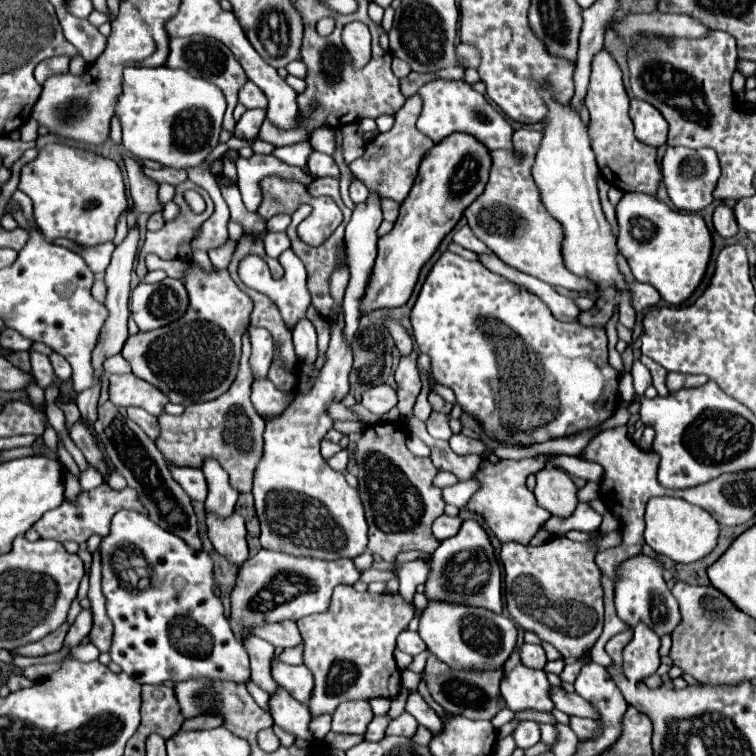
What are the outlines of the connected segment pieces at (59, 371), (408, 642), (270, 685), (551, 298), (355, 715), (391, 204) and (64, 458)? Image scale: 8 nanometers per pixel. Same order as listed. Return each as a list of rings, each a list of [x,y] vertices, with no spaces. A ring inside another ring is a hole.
[[[52,352],[52,354],[50,354],[50,364],[52,364],[56,376],[58,376],[62,382],[68,382],[68,380],[70,380],[70,364],[66,362],[66,358],[62,358],[60,354]]]
[[[412,630],[400,632],[400,636],[396,640],[396,646],[398,646],[398,650],[402,650],[402,652],[406,652],[410,656],[416,656],[416,654],[426,650],[424,640],[418,636],[418,632],[412,632]]]
[[[252,638],[244,646],[246,646],[248,654],[250,654],[252,680],[262,690],[272,692],[276,688],[276,682],[272,680],[272,674],[270,674],[270,664],[272,664],[272,658],[274,658],[274,646],[268,644],[266,640],[260,640],[260,638]]]
[[[480,254],[478,260],[480,260],[488,270],[492,270],[492,272],[504,276],[506,280],[510,280],[510,282],[514,282],[514,284],[518,284],[518,286],[526,286],[526,290],[528,290],[528,292],[534,292],[534,294],[552,310],[552,314],[554,314],[558,320],[562,320],[562,322],[576,322],[576,318],[578,318],[578,314],[580,314],[576,302],[574,302],[572,298],[568,298],[568,296],[558,294],[556,288],[552,288],[550,284],[540,282],[538,278],[528,276],[528,274],[524,274],[524,272],[520,272],[520,270],[516,270],[516,268],[512,268],[512,266],[508,266],[508,264],[504,264],[504,262],[500,262],[500,258],[498,258],[496,254]]]
[[[366,700],[344,702],[332,714],[332,732],[336,734],[364,734],[366,726],[374,718]]]
[[[382,200],[382,212],[384,212],[384,220],[388,220],[388,222],[394,222],[396,218],[398,218],[398,208],[400,208],[400,204],[398,202],[394,202],[394,200]]]
[[[58,434],[58,448],[57,454],[59,460],[63,465],[78,479],[80,475],[80,469],[77,464],[74,462],[72,456],[64,448],[60,435]]]

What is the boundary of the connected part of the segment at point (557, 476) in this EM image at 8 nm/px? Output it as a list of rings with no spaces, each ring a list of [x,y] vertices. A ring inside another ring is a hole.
[[[554,466],[536,472],[534,496],[542,508],[562,518],[570,516],[578,504],[574,482],[564,470],[554,468]]]

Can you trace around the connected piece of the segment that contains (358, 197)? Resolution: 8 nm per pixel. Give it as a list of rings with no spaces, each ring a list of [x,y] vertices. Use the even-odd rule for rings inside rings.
[[[360,180],[352,182],[352,186],[350,186],[350,198],[354,200],[354,204],[360,204],[360,202],[364,202],[368,198],[368,190],[366,190],[366,186]]]

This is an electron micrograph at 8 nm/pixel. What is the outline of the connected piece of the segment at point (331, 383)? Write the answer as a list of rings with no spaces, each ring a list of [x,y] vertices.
[[[344,260],[344,268],[340,266],[332,272],[330,280],[330,292],[336,300],[336,314],[330,320],[332,338],[326,350],[326,362],[314,382],[314,388],[308,394],[298,394],[282,416],[266,424],[264,454],[254,472],[252,488],[254,506],[262,528],[262,548],[318,560],[356,558],[366,552],[368,544],[368,524],[358,492],[346,482],[344,474],[332,470],[320,454],[320,440],[334,426],[334,420],[326,408],[332,402],[342,402],[350,390],[348,374],[352,370],[352,352],[342,338],[342,298],[346,284],[348,266]]]

